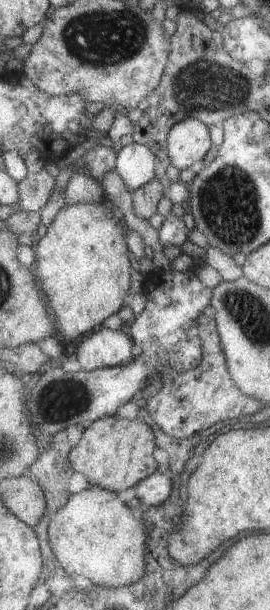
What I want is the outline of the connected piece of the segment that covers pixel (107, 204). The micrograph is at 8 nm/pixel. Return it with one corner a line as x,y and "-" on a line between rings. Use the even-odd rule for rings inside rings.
103,194
99,202
79,202
64,207
43,238
36,240
34,247
37,254
35,276
46,293
52,315
56,320
57,332
69,342
77,342
79,336
89,330
102,328
103,322
127,305
131,290
131,260
127,246
127,230
121,218
115,216
115,204

